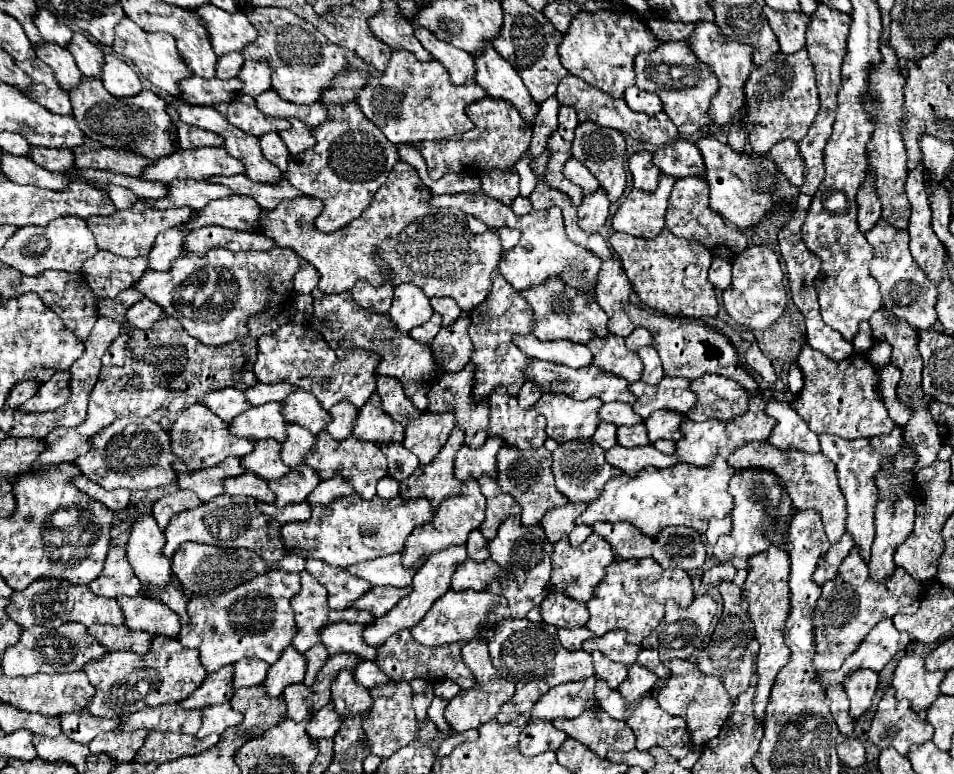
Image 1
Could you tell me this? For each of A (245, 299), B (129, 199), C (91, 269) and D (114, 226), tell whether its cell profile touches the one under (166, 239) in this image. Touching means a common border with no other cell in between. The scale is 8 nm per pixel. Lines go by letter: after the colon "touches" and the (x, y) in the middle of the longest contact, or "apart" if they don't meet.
A: touches (166, 269)
B: apart
C: touches (148, 263)
D: touches (158, 235)

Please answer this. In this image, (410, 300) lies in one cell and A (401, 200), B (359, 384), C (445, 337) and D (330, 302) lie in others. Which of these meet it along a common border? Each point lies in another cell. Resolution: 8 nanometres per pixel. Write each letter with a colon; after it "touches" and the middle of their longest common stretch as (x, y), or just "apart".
A: touches (416, 286)
B: apart
C: apart
D: touches (395, 324)

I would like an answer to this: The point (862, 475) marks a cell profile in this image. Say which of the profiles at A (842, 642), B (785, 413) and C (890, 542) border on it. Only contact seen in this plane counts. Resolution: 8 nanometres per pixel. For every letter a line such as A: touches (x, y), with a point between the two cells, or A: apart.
A: touches (860, 555)
B: touches (819, 443)
C: touches (878, 495)

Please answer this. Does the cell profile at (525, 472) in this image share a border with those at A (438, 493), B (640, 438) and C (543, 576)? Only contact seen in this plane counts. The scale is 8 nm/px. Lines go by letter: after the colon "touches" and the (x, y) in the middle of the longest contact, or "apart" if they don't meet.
A: apart
B: apart
C: touches (525, 524)

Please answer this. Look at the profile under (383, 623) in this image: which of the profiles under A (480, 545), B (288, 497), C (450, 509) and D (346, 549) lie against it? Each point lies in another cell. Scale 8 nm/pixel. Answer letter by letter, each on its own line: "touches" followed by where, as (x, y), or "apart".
A: touches (466, 551)
B: apart
C: touches (444, 549)
D: apart

